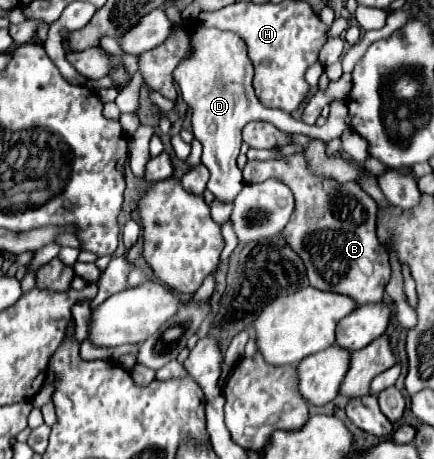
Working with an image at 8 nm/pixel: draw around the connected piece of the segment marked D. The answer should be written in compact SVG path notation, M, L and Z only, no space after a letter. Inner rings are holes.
M194 25L190 29L192 51L180 65L176 67L174 81L180 87L182 99L192 109L192 129L194 137L202 141L204 153L202 163L210 171L208 189L214 193L218 201L232 201L244 187L242 171L236 165L236 157L240 153L240 133L242 127L250 121L268 121L286 133L302 133L310 137L318 137L324 141L332 141L340 137L344 129L348 129L348 105L346 101L330 103L330 117L324 127L306 125L302 121L292 119L288 113L280 109L270 109L260 103L252 87L252 61L248 59L248 47L240 35L234 31L220 31L216 27L200 27Z

